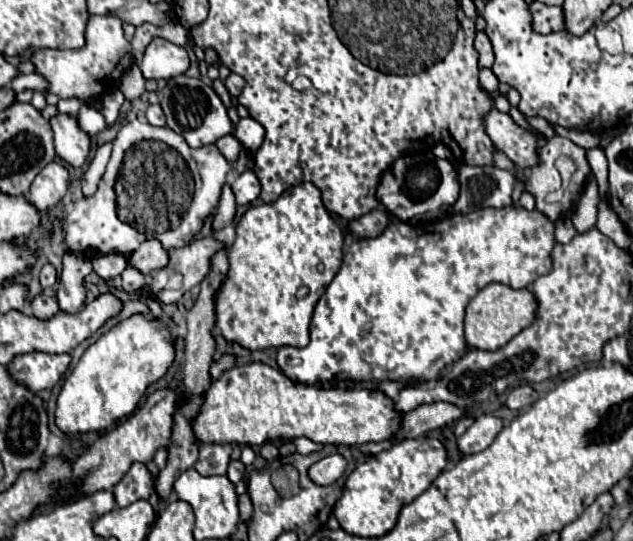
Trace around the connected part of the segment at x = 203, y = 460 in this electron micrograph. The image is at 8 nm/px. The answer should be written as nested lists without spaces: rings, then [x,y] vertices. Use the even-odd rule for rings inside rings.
[[[201,444],[195,469],[202,476],[226,474],[230,464],[230,454],[232,454],[230,444]]]

